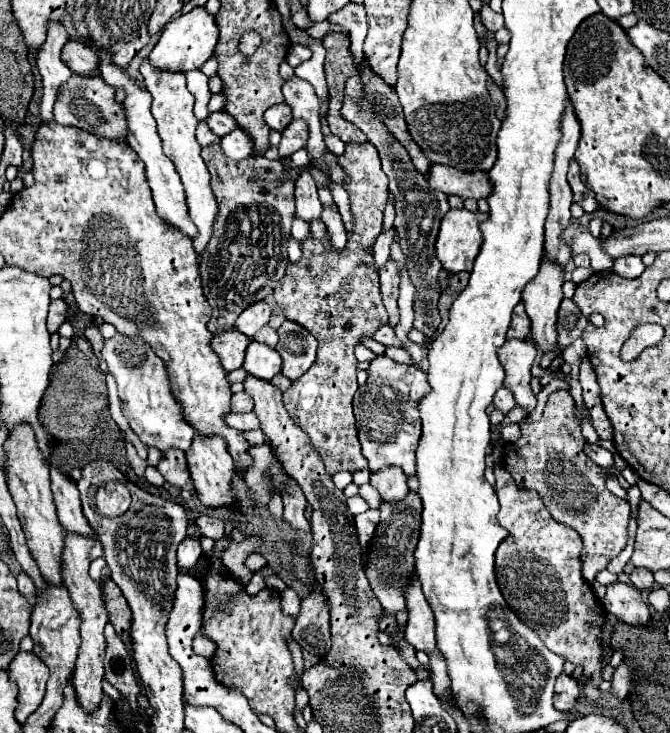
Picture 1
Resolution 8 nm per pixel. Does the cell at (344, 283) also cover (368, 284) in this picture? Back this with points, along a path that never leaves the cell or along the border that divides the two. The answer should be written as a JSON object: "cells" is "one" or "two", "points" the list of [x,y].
{"cells":"one","points":[[355,287]]}

